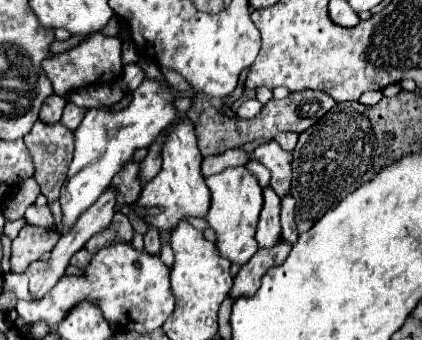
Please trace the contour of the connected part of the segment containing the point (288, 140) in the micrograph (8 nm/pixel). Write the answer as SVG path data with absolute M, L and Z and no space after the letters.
M282 132L277 135L275 140L281 144L283 150L289 150L291 152L295 148L295 140L298 140L298 136L299 134L295 132Z

